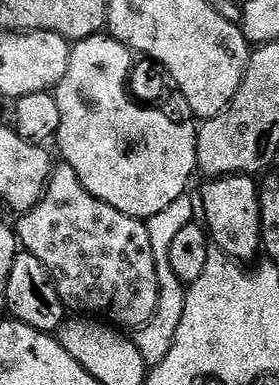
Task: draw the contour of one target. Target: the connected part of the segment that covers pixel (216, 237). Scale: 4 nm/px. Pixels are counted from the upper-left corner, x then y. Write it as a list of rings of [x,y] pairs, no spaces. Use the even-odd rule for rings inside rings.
[[[250,174],[219,176],[205,181],[200,196],[200,212],[206,215],[204,227],[213,247],[228,254],[233,260],[247,262],[262,252],[260,234],[260,202],[258,201],[259,181]]]

